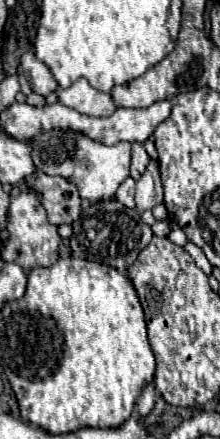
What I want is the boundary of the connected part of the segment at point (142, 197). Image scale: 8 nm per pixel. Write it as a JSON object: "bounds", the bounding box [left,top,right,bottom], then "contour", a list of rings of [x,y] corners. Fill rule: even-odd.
{"bounds":[136,160,162,210],"contour":[[[150,160],[146,170],[142,172],[140,180],[136,182],[136,210],[152,210],[154,206],[162,204],[162,184],[160,184],[160,172],[158,172],[158,162]]]}

